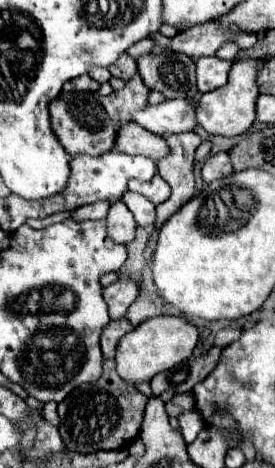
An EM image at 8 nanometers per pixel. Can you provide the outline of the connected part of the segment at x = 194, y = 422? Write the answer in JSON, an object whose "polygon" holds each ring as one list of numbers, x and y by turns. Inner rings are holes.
{"polygon":[[195,410,182,413,178,417,179,429,186,444,192,443,205,427,203,418]]}

